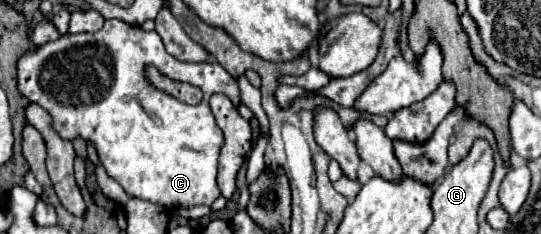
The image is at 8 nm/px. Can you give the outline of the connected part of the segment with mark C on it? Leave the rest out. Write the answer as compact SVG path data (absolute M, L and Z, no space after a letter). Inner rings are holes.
M106 20L102 30L94 34L64 34L56 42L48 42L42 48L24 54L18 62L18 88L30 102L40 104L52 114L54 128L62 138L74 140L76 136L82 136L84 140L94 142L102 166L130 196L152 204L164 204L166 208L210 206L220 196L216 170L224 136L214 120L208 100L212 94L226 94L234 106L240 106L238 82L220 64L180 62L166 52L156 32L152 40L152 34L140 26L130 26L122 20ZM152 64L170 80L202 84L204 100L198 106L188 106L154 88L146 78L146 68Z

